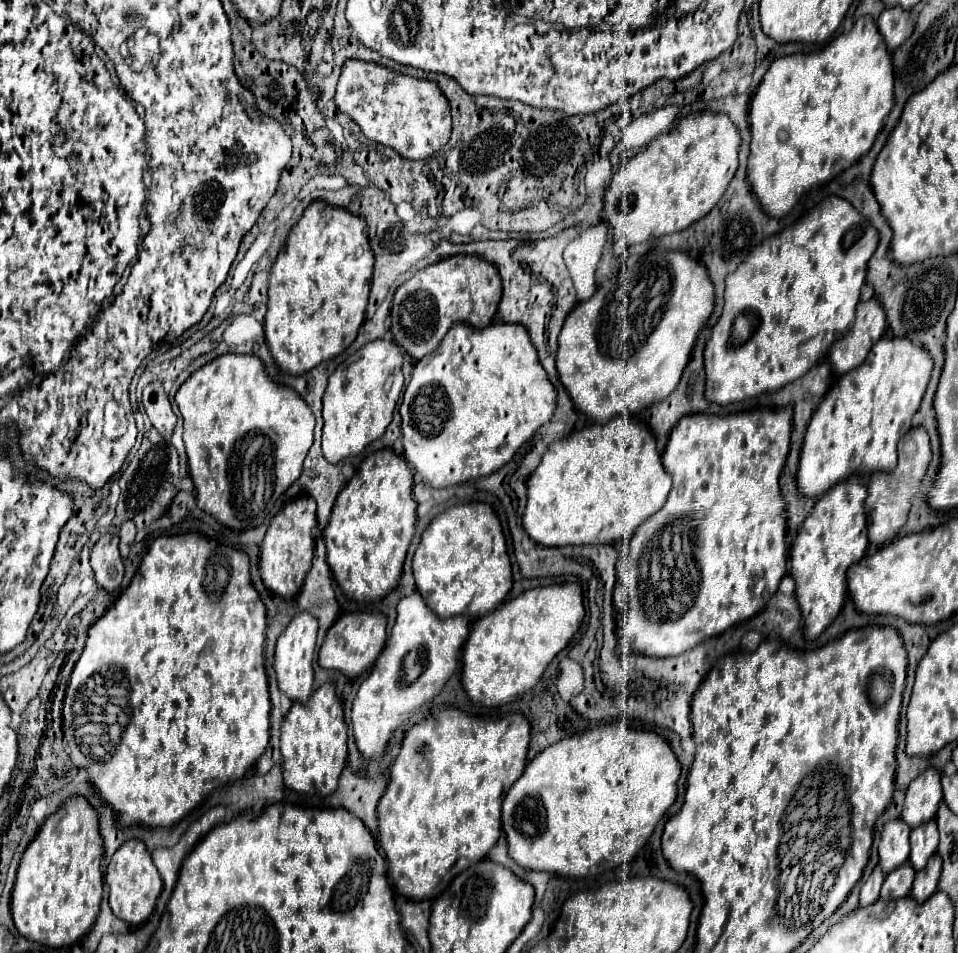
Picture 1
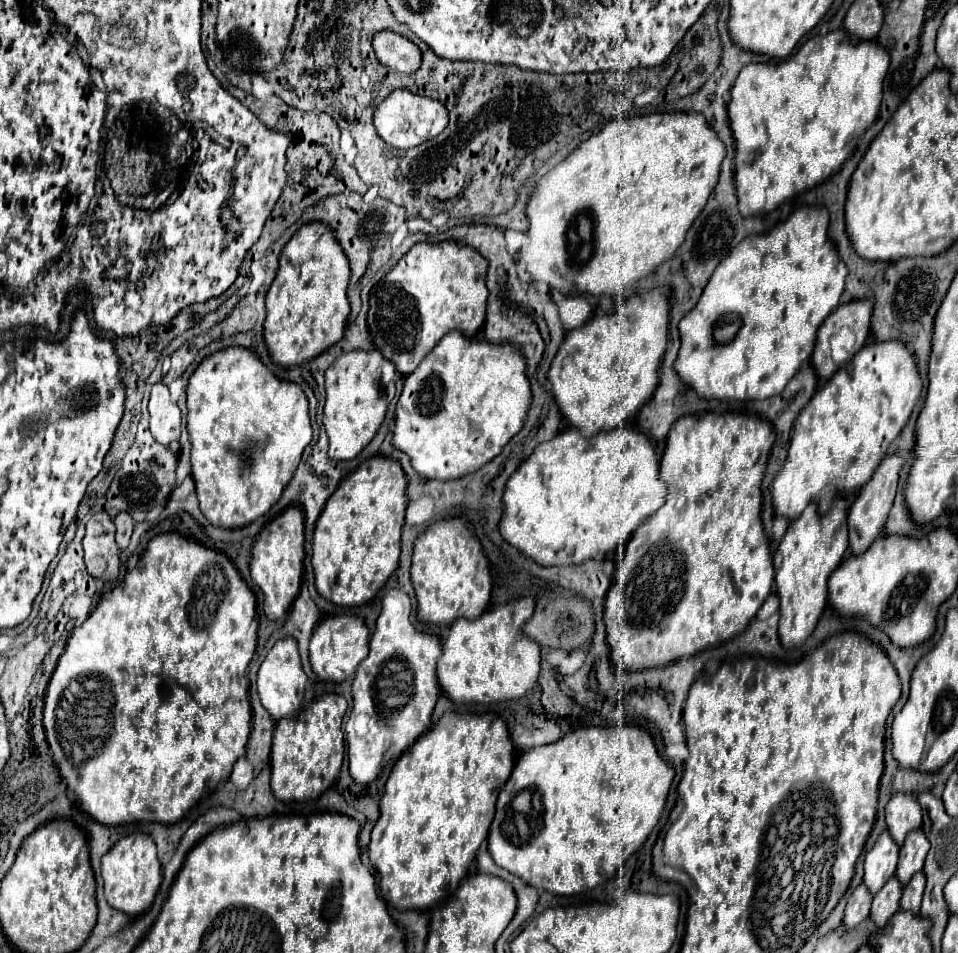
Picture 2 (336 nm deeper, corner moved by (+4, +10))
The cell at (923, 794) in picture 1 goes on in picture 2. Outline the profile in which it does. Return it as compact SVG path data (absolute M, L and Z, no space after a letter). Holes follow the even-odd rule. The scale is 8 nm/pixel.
M895 794L887 804L887 830L897 846L903 846L911 830L921 828L921 806L915 794Z

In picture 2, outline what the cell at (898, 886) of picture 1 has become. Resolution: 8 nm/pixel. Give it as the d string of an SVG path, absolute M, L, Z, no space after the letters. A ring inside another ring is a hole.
M893 876L875 896L873 896L873 906L869 918L875 922L877 928L883 928L891 916L899 910L899 900L901 900L901 884Z

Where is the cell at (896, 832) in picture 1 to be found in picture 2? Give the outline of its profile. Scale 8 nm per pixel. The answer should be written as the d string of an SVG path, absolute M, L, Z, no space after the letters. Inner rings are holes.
M885 830L865 856L863 884L871 894L877 894L883 888L883 884L895 874L897 858L899 858L899 846Z

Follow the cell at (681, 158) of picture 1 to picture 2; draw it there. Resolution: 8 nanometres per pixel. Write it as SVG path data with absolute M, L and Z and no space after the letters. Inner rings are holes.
M669 112L609 122L537 182L525 208L529 228L517 264L539 290L587 290L593 296L623 294L629 286L653 274L683 244L687 230L719 180L723 158L725 146L701 114Z

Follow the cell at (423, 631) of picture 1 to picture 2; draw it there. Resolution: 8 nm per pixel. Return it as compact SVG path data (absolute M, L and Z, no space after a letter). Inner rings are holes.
M391 588L383 596L383 610L377 618L375 632L371 636L371 652L357 666L353 680L353 710L345 724L347 734L347 756L349 772L355 782L367 784L379 776L379 772L391 762L397 760L413 742L431 728L431 714L439 696L439 684L435 676L435 664L441 656L441 642L433 634L423 634L415 630L409 620L411 600L403 590Z

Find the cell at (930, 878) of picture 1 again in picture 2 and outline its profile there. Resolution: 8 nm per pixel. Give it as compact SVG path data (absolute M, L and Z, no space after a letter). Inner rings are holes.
M917 872L917 876L913 876L913 880L903 888L903 898L901 898L901 910L919 914L921 908L921 896L925 890L925 874Z

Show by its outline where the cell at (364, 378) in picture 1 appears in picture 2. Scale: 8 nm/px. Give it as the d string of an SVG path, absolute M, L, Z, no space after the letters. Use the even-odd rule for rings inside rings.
M353 350L343 354L325 372L327 402L323 408L323 426L329 436L329 456L333 460L351 460L373 440L395 396L395 374L393 364L375 350Z

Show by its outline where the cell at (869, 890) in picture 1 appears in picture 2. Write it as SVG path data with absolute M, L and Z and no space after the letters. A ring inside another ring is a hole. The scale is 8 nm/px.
M861 884L853 890L853 894L849 896L849 902L845 906L845 916L841 920L845 932L851 932L857 924L861 924L869 916L871 900L873 900L873 896L867 892L865 884Z

